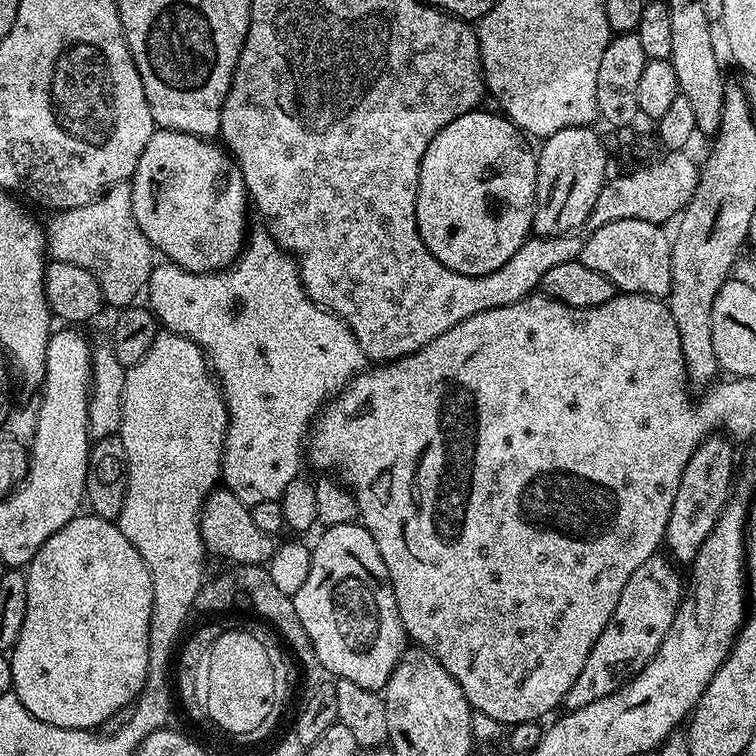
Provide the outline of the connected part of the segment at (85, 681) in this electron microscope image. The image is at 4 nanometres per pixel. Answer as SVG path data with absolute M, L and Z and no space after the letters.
M77 514L70 522L66 522L66 526L62 526L62 530L58 530L50 538L46 538L46 542L40 547L38 554L34 554L34 558L26 566L26 575L28 577L26 582L26 618L22 622L22 630L18 634L18 642L10 653L12 661L12 692L22 702L22 706L26 706L26 710L30 710L30 714L34 714L34 718L38 718L42 722L50 722L50 726L96 730L99 729L96 728L99 724L101 726L107 725L110 717L117 716L118 713L125 711L139 696L141 690L144 689L144 679L148 673L148 631L150 630L150 614L152 613L152 583L150 582L150 570L146 566L146 562L142 562L142 554L138 554L138 550L134 550L134 546L130 546L130 538L126 538L126 534L122 534L119 523L103 520L100 516L91 514Z

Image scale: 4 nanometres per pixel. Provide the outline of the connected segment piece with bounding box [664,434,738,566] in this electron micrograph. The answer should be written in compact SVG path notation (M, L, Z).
M724 434L707 436L697 446L678 482L678 494L674 498L674 506L670 510L670 518L664 531L664 544L667 555L680 566L691 565L702 542L706 542L710 530L714 530L732 494L734 477L738 472L738 468L735 468L736 452L732 449L733 441L727 435L720 435Z

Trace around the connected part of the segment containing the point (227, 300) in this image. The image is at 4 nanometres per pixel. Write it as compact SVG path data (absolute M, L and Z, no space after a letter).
M266 230L253 231L247 237L246 247L235 261L227 268L221 268L218 272L188 272L185 268L179 268L171 262L160 262L153 267L148 275L146 285L147 307L152 309L157 321L167 331L185 336L195 342L208 357L208 363L220 385L220 391L224 394L226 410L228 411L228 429L224 439L224 453L222 454L222 466L220 475L223 487L238 498L238 502L249 506L267 500L279 500L282 490L286 490L286 482L294 482L301 475L300 460L306 456L306 437L311 429L312 421L320 415L325 403L332 399L337 392L344 389L345 384L358 372L365 371L366 357L363 350L358 346L354 334L348 329L347 324L334 312L328 311L315 304L306 294L304 284L300 280L300 269L297 261L289 253L285 252L276 240Z

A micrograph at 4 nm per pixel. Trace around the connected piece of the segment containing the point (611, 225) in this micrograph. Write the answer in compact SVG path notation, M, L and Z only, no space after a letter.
M615 220L606 222L606 226L592 228L587 240L583 241L578 259L590 270L606 274L610 282L621 293L641 296L667 297L672 281L670 258L672 240L658 224L645 220Z

